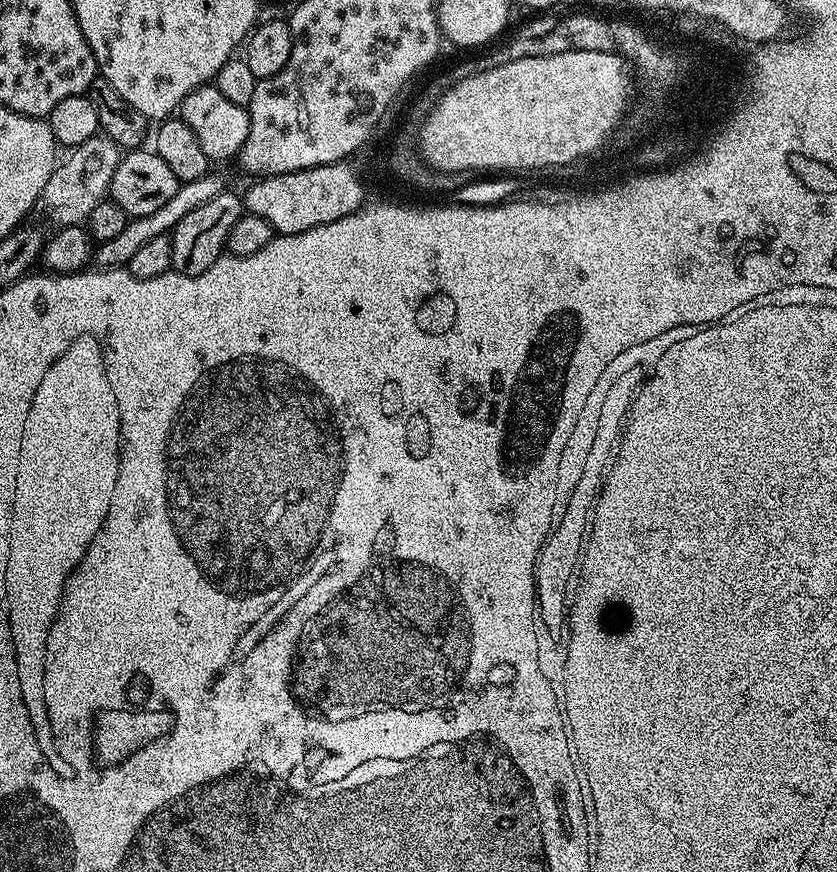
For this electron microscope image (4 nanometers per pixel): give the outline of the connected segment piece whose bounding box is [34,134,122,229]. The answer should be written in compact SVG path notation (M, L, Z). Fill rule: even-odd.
M97 134L77 148L71 149L68 156L57 163L50 174L50 182L46 182L46 190L36 199L34 216L40 220L49 220L53 229L83 225L88 219L90 210L98 206L109 195L114 172L118 170L122 149L109 136Z

